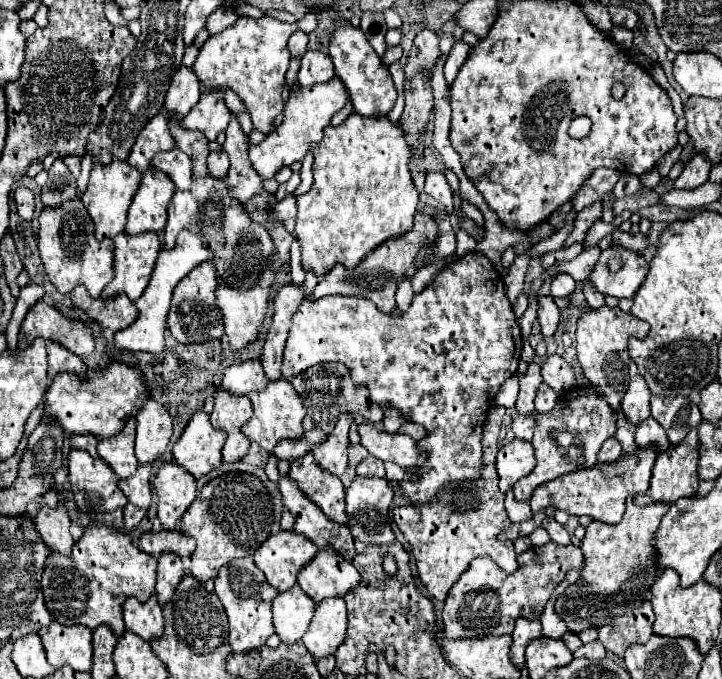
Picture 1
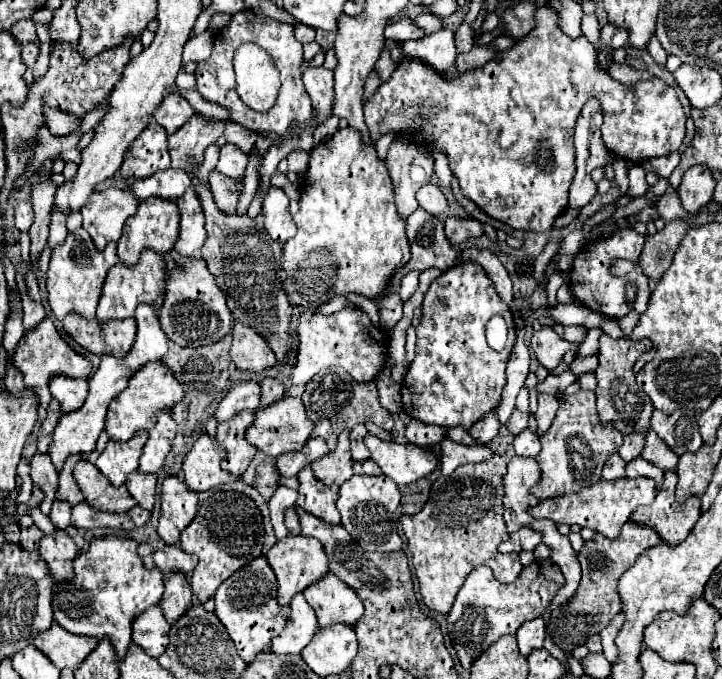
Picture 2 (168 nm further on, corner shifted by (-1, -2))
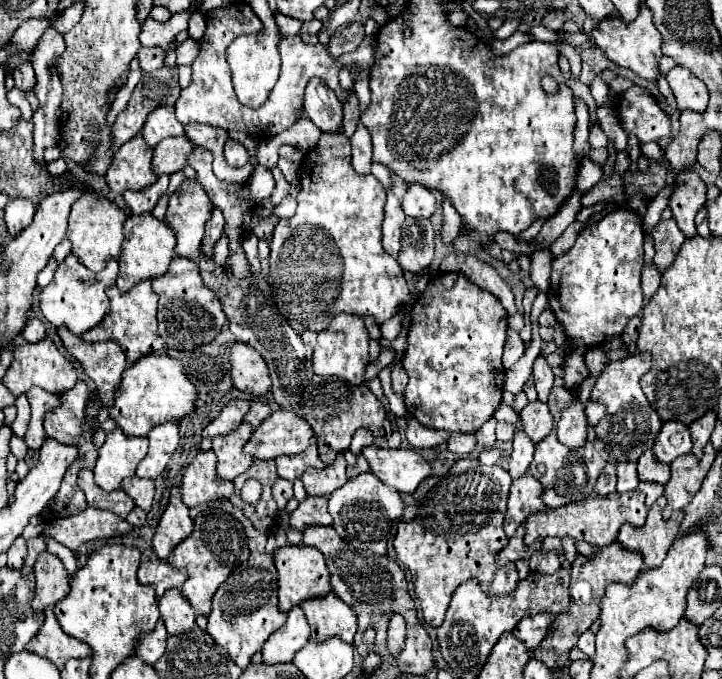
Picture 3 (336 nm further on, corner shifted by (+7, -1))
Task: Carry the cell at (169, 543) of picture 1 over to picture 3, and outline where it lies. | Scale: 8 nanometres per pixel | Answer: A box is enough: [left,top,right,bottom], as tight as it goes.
[138,559,186,597]

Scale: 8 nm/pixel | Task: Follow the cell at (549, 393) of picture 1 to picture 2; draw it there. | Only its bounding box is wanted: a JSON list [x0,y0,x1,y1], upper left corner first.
[536,394,558,436]

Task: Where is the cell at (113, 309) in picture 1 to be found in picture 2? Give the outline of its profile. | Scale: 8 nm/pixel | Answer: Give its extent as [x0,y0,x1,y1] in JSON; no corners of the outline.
[64,314,136,358]

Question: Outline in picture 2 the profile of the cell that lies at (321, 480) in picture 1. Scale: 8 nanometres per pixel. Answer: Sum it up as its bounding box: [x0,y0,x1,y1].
[296,466,340,524]

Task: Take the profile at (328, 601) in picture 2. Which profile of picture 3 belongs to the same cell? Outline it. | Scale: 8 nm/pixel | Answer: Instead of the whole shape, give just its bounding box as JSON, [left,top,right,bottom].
[300,593,358,643]

